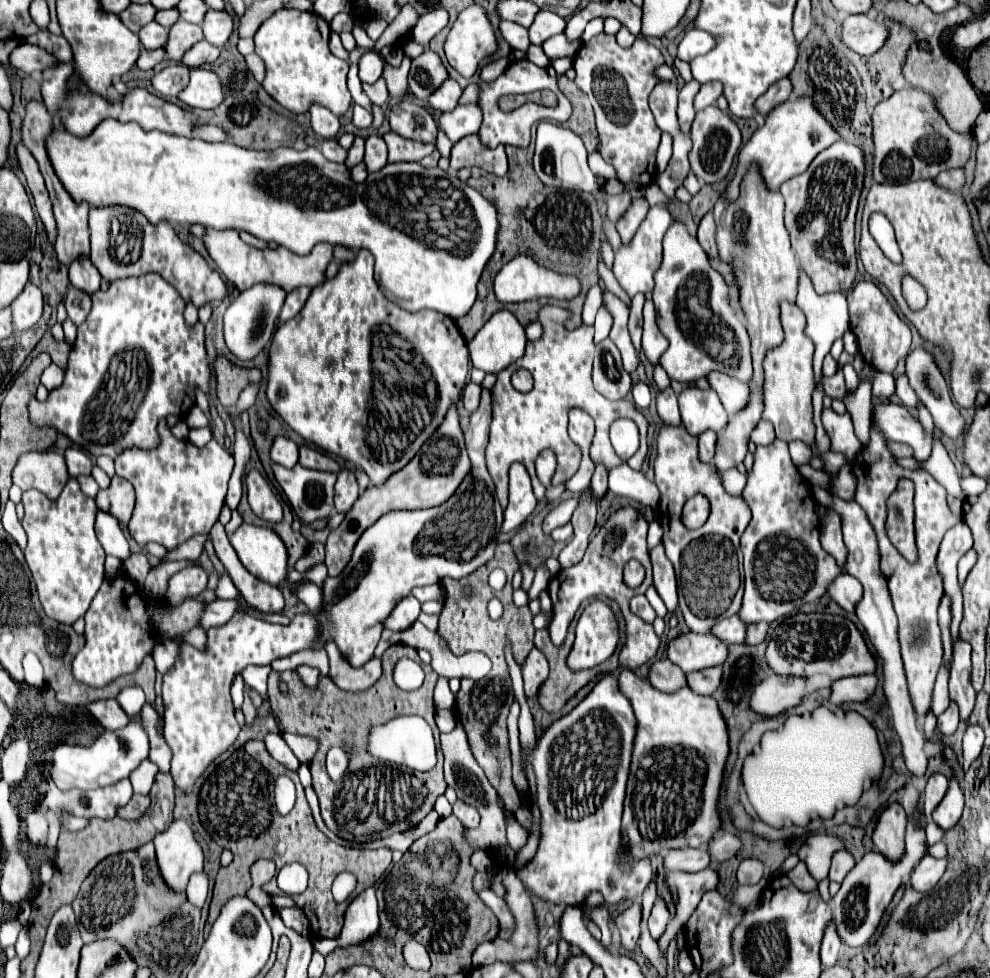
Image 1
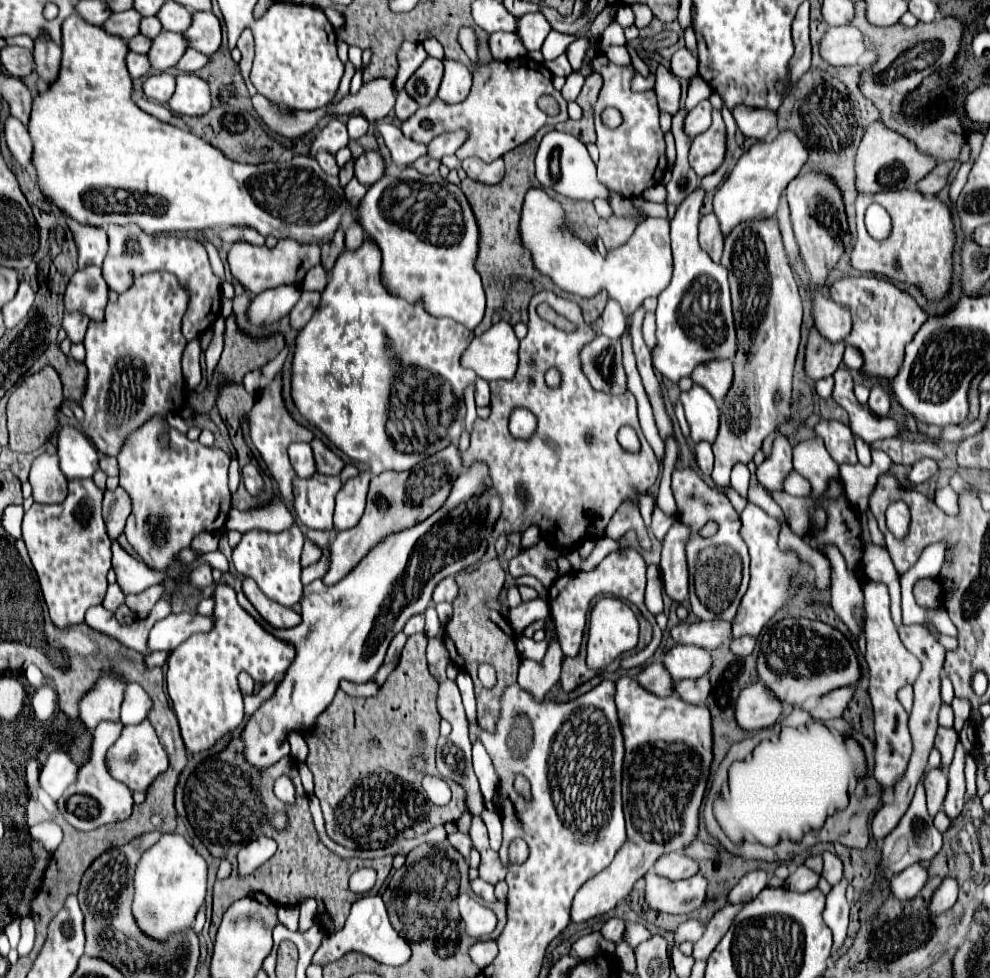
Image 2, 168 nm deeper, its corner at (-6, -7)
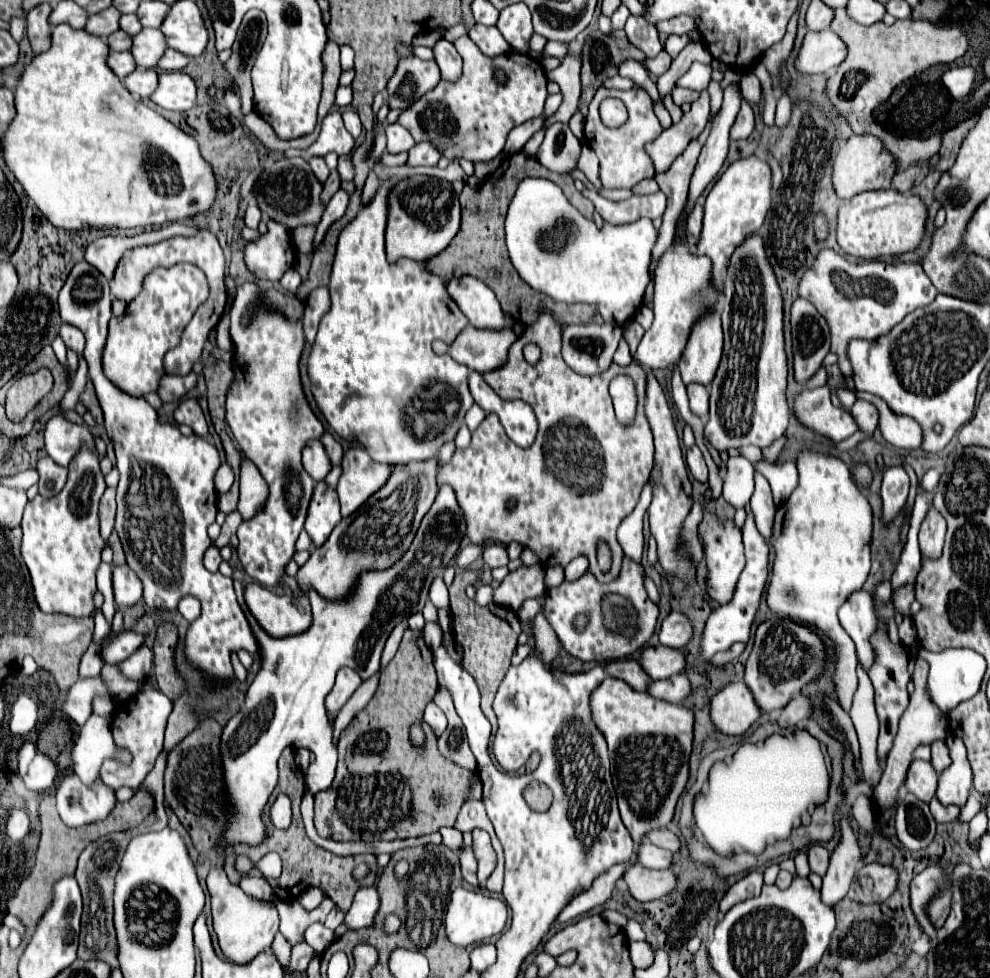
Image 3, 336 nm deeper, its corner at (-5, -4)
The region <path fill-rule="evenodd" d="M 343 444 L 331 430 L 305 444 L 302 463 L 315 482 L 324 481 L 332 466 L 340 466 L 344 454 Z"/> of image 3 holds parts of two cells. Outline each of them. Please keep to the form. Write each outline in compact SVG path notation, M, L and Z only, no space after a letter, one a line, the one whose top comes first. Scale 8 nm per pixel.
M331 430L320 435L320 441L330 457L332 466L340 466L344 454L343 441L336 437Z
M320 438L312 439L305 444L302 451L302 463L315 482L326 479L326 475L331 471L332 463Z

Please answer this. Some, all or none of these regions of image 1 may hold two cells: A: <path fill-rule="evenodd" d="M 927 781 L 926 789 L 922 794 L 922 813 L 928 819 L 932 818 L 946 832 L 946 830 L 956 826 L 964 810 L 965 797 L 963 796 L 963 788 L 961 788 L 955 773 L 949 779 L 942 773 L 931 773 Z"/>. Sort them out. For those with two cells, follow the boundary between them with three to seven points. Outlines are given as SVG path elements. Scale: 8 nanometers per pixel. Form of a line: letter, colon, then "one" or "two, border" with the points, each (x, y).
A: two, border (949, 779), (947, 789), (933, 809), (931, 817)

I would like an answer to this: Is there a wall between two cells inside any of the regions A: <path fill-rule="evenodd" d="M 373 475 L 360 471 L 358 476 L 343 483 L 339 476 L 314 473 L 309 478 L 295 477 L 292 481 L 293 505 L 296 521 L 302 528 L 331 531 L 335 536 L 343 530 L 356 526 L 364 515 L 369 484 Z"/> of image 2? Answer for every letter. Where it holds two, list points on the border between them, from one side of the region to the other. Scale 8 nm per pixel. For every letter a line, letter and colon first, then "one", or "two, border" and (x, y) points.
A: two, border (343, 483), (334, 497), (332, 531)

